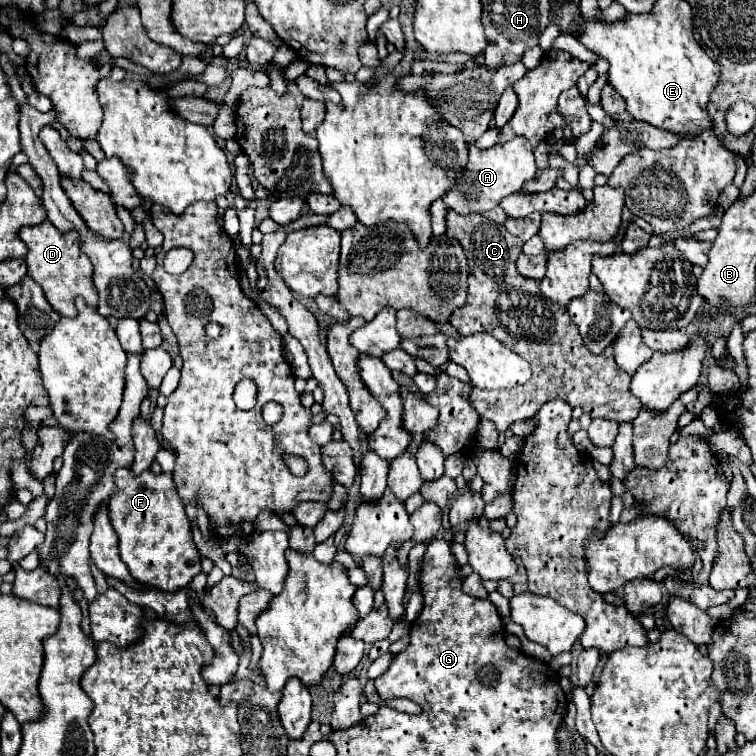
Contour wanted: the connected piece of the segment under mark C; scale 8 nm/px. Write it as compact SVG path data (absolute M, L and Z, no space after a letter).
M448 211L446 221L446 235L460 241L470 267L466 303L452 313L448 323L460 335L480 331L490 333L510 351L522 355L532 367L532 377L526 381L526 385L506 391L472 389L470 401L476 411L484 419L494 421L500 433L504 433L516 421L532 419L538 409L552 399L562 399L572 409L582 407L592 417L612 419L618 423L636 419L640 401L630 393L632 377L616 369L612 345L602 355L590 355L582 343L578 327L566 315L566 309L554 307L552 301L538 295L540 281L518 275L516 257L520 255L524 243L484 215L462 217L454 211Z

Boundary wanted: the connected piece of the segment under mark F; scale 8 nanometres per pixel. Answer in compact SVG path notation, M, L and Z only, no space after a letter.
M118 469L116 493L108 501L108 517L118 535L120 559L126 563L134 581L162 591L180 591L202 571L192 527L170 473L154 475L146 471L132 477L126 469Z

